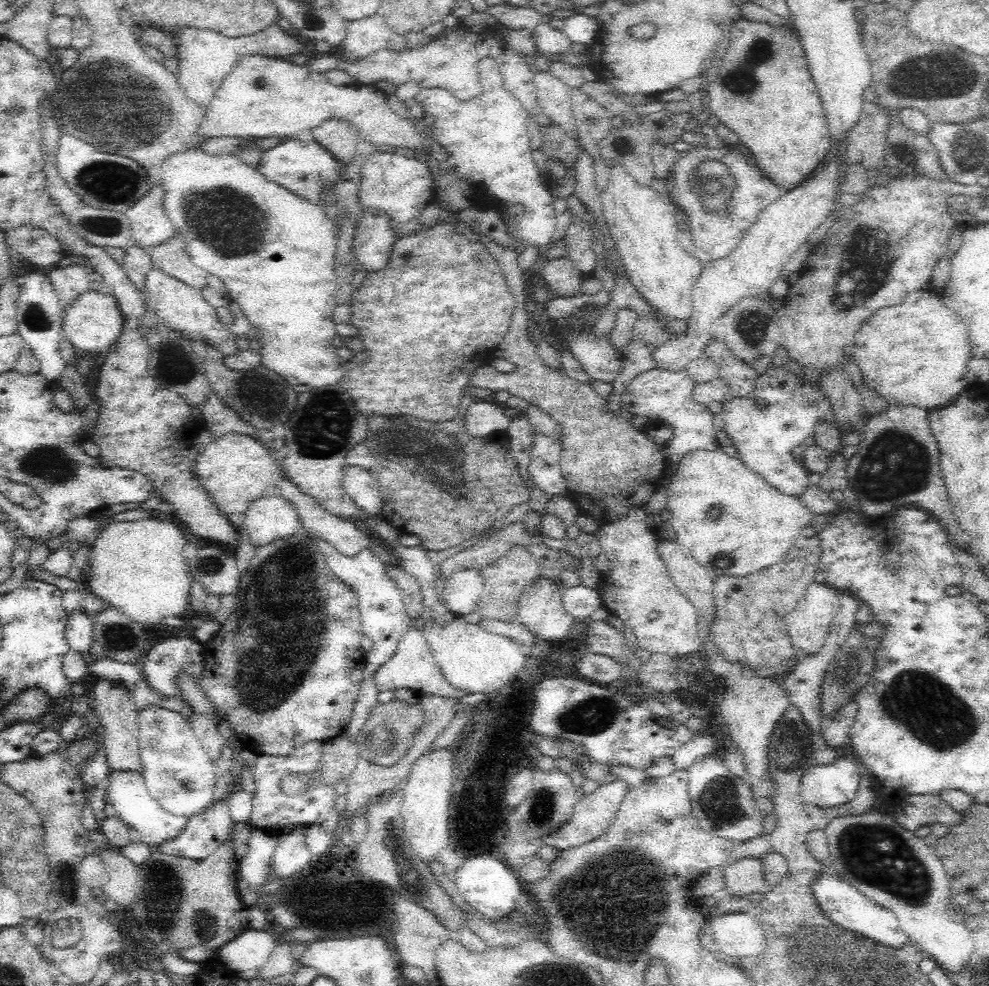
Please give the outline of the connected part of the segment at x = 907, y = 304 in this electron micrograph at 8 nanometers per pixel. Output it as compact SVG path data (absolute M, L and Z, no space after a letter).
M929 290L908 293L896 306L881 308L864 320L856 332L853 348L864 385L877 392L888 404L942 408L950 404L967 385L966 368L973 364L969 328L959 314Z

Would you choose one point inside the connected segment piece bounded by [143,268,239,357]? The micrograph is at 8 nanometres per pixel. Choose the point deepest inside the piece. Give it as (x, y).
(174, 304)

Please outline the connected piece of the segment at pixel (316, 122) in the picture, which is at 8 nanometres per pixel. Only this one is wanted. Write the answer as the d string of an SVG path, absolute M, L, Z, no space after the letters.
M262 55L243 56L236 67L224 80L223 86L216 90L212 103L208 107L206 120L197 128L198 136L204 139L221 137L242 138L279 138L296 139L294 136L310 131L328 120L344 120L356 126L361 142L374 145L378 149L402 147L412 151L430 153L431 146L425 146L424 136L417 130L417 122L395 114L386 99L387 93L368 85L334 86L325 73L308 71L306 67L290 61L265 57Z

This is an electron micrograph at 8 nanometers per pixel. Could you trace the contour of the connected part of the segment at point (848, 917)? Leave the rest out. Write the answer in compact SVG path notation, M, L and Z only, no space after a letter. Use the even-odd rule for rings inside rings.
M826 871L812 881L811 886L814 898L817 900L821 911L828 917L828 920L840 924L846 930L856 930L864 934L866 938L880 942L890 948L900 948L909 942L907 934L899 929L898 919L892 911L882 908L873 900L852 886L852 883L842 880L837 874L827 875Z

